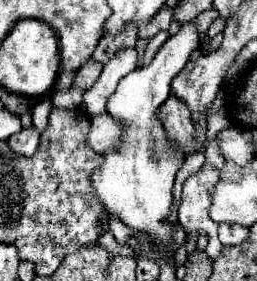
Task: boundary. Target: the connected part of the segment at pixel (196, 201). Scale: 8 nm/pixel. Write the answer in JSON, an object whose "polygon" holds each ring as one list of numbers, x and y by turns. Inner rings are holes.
{"polygon":[[204,165,196,175,188,177,182,189,182,203,178,209,178,223,190,233,198,229,208,235,206,253,210,259,216,259,222,251,222,243,218,239,218,225,208,217,210,193,218,181,218,169,212,165]]}

